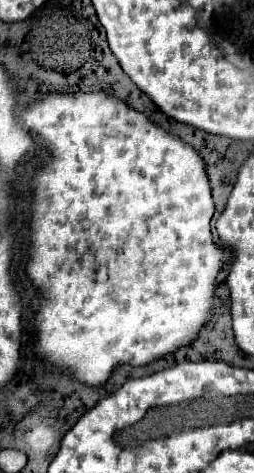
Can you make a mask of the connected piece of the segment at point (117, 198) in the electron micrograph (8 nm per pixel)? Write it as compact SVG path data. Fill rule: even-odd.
M65 94L65 96L47 96L47 98L43 98L41 102L37 102L37 104L33 104L33 106L29 106L27 110L23 110L23 112L19 112L17 116L19 116L19 124L22 125L22 121L20 118L23 118L23 122L25 122L25 126L29 126L31 130L35 130L39 136L43 136L51 146L53 146L53 160L49 162L49 166L47 168L43 168L43 170L39 170L37 172L37 176L35 176L35 188L33 188L33 194L35 194L35 202L33 202L33 258L31 258L31 262L29 262L29 266L27 266L27 274L29 274L29 278L33 280L33 284L35 286L39 286L41 290L43 290L43 300L41 300L41 310L39 310L39 314L37 314L37 318L35 318L35 326L37 326L37 346L35 346L35 350L37 350L37 354L39 356L43 356L45 358L45 362L47 364L57 364L57 366L61 366L61 368L65 368L67 372L71 372L71 376L73 378L77 378L79 382L87 382L87 384L91 384L91 386L97 386L97 384L101 384L101 382L105 382L107 378L109 378L109 372L117 366L117 364L131 364L131 366L145 366L145 364L149 364L149 362L153 362L155 358L159 358L159 356L165 356L167 352L173 352L175 348L179 348L179 346L183 346L183 344L187 344L187 342L191 342L191 338L195 338L195 334L199 332L199 328L207 322L207 318L209 318L209 310L211 310L211 306L213 306L213 298L215 298L215 286L217 286L217 282L215 282L215 276L219 274L219 270L221 270L221 266L225 264L225 262L229 262L231 260L231 254L229 252L223 252L223 250L217 250L217 246L213 244L213 238L211 238L211 228L209 228L209 222L211 222L211 216L213 216L213 198L211 198L211 188L209 188L209 182L207 182L207 174L205 174L205 164L203 164L203 160L201 160L201 156L191 148L191 146L187 146L187 144L183 144L179 138L175 138L175 136L171 136L171 134L167 134L161 126L157 126L157 124L153 124L149 118L145 118L141 112L137 112L137 110L133 110L133 108L129 108L127 104L123 104L121 100L117 100L117 98L109 98L109 96L105 96L105 94Z

